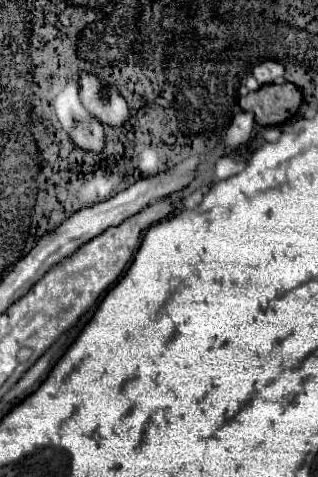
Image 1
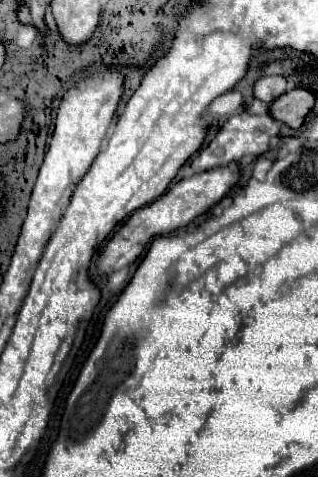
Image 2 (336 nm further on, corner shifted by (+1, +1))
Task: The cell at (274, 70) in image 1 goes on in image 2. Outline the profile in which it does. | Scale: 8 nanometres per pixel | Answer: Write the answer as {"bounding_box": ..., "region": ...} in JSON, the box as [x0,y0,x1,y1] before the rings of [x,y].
{"bounding_box":[253,75,285,103],"region":[[[265,75],[261,77],[255,87],[253,87],[253,93],[257,99],[265,101],[265,103],[273,103],[279,95],[285,93],[285,77],[279,77],[279,75]]]}

